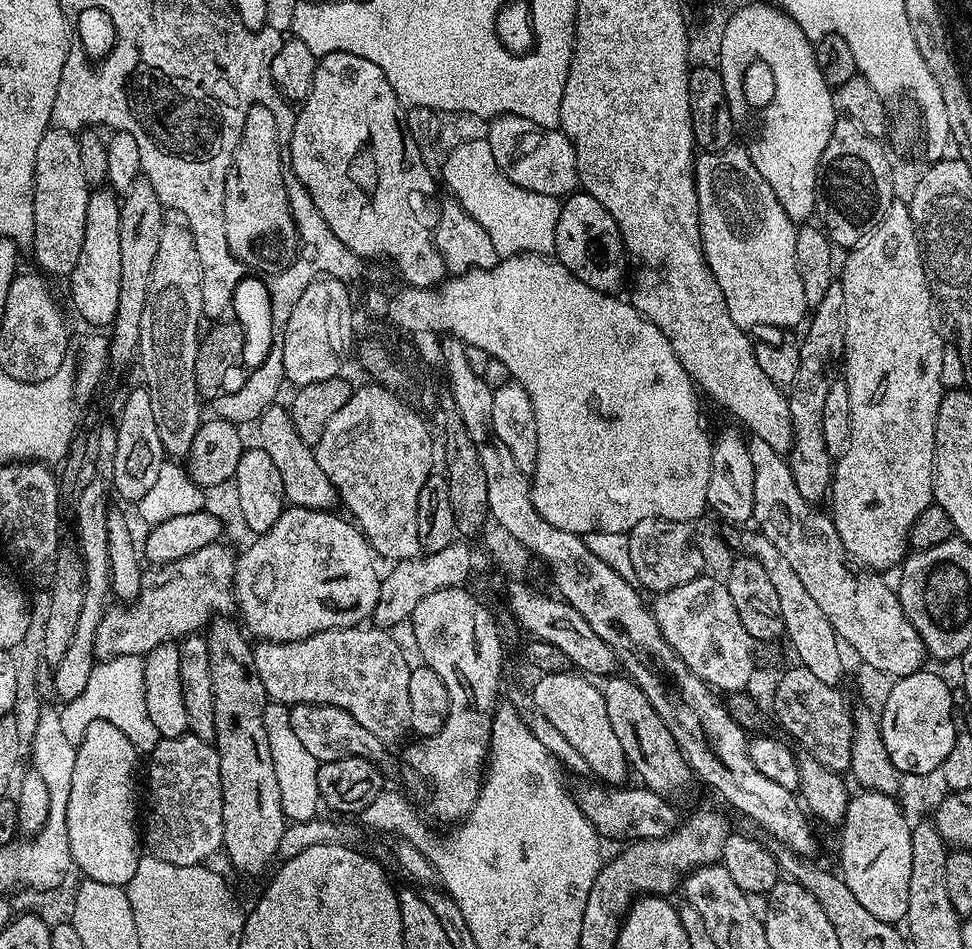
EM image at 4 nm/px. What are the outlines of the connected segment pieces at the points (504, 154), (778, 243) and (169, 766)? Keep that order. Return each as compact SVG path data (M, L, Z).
M509 112L505 116L493 116L487 124L486 139L491 153L494 154L494 165L499 168L500 175L514 182L514 186L522 186L523 191L530 190L534 194L546 194L550 198L567 198L577 191L576 151L570 138L565 132L560 131L559 127L547 128L542 126L539 120L518 118L515 112Z
M733 146L717 152L700 152L696 157L694 175L696 193L698 194L698 218L700 219L702 250L708 263L708 269L711 270L712 276L722 290L730 318L734 318L736 325L745 330L753 330L752 328L792 328L795 324L800 323L803 325L810 309L806 302L806 294L802 294L802 278L798 278L798 262L794 254L797 225L788 217L786 210L782 210L778 198L774 198L774 190L770 190L770 186L766 186L766 178L762 178L762 174L758 174L758 170L754 170L754 162L750 162L750 154L742 146Z
M184 733L178 738L166 739L161 737L154 750L149 753L148 760L148 816L146 818L146 846L147 853L168 862L174 866L192 866L205 863L214 853L221 851L224 842L224 827L222 826L222 794L221 794L221 766L217 750L213 743L202 740L192 733Z

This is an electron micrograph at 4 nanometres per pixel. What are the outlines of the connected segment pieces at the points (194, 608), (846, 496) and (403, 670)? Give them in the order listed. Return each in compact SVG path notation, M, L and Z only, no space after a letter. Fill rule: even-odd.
M217 542L202 546L202 550L194 550L194 554L186 558L157 567L153 571L156 573L141 583L140 595L135 600L127 606L116 606L120 608L109 607L94 638L95 659L113 661L117 658L143 658L160 644L176 642L189 634L199 633L217 614L229 615L235 609L232 582L236 572L236 559L233 552L222 545L223 543Z
M893 199L885 212L885 216L860 244L847 253L844 260L844 273L839 273L838 282L842 286L842 298L846 298L844 307L844 355L842 357L842 379L850 394L850 414L852 415L852 433L848 439L848 449L838 457L834 464L834 475L830 489L830 515L838 530L838 538L842 538L842 546L856 561L873 570L895 569L903 561L909 551L908 532L914 526L918 514L926 510L934 502L932 481L936 467L936 419L942 389L942 354L946 347L945 341L940 341L936 333L936 324L932 321L932 304L934 297L928 288L928 279L920 257L920 243L916 237L916 227L911 221L908 204Z
M372 624L320 631L294 643L259 641L253 647L258 676L275 703L337 706L386 744L409 735L411 663L389 629Z

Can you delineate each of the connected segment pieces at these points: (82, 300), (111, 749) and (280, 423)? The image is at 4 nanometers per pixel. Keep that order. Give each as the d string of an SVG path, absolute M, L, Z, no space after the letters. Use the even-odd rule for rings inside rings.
M106 186L93 189L88 196L86 235L79 254L78 266L74 266L74 270L68 277L72 304L77 314L86 323L96 326L92 328L109 327L117 314L122 272L119 253L120 226L121 214L117 193Z
M90 722L82 734L82 742L76 745L74 776L70 781L70 798L66 806L68 850L75 867L77 864L84 868L83 875L87 879L119 881L120 872L116 867L127 860L137 859L138 851L132 841L136 832L128 828L128 811L132 808L128 799L136 788L136 780L132 777L136 772L136 759L138 753L130 738L110 722Z
M281 403L272 404L257 421L259 447L266 450L270 460L281 475L285 501L293 507L316 509L319 512L333 511L339 503L339 496L330 478L319 466L315 449L304 442L294 426L292 413Z

